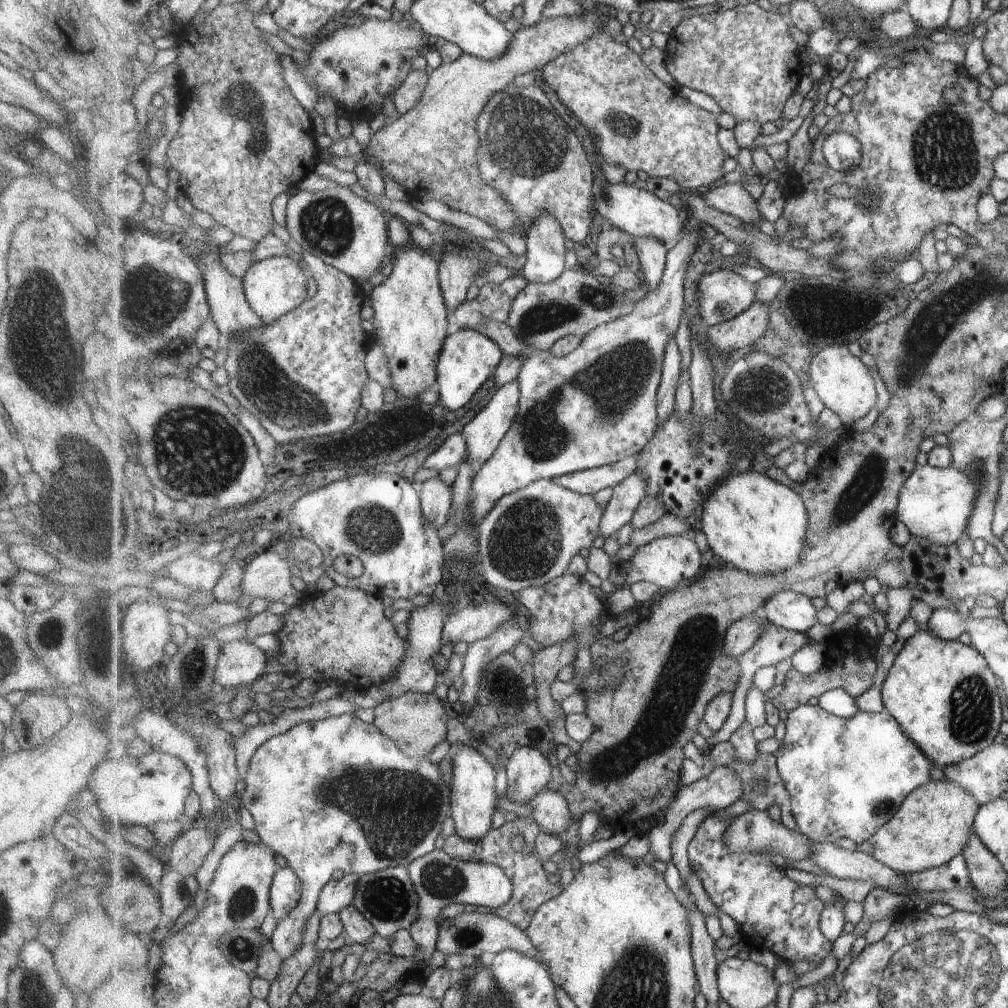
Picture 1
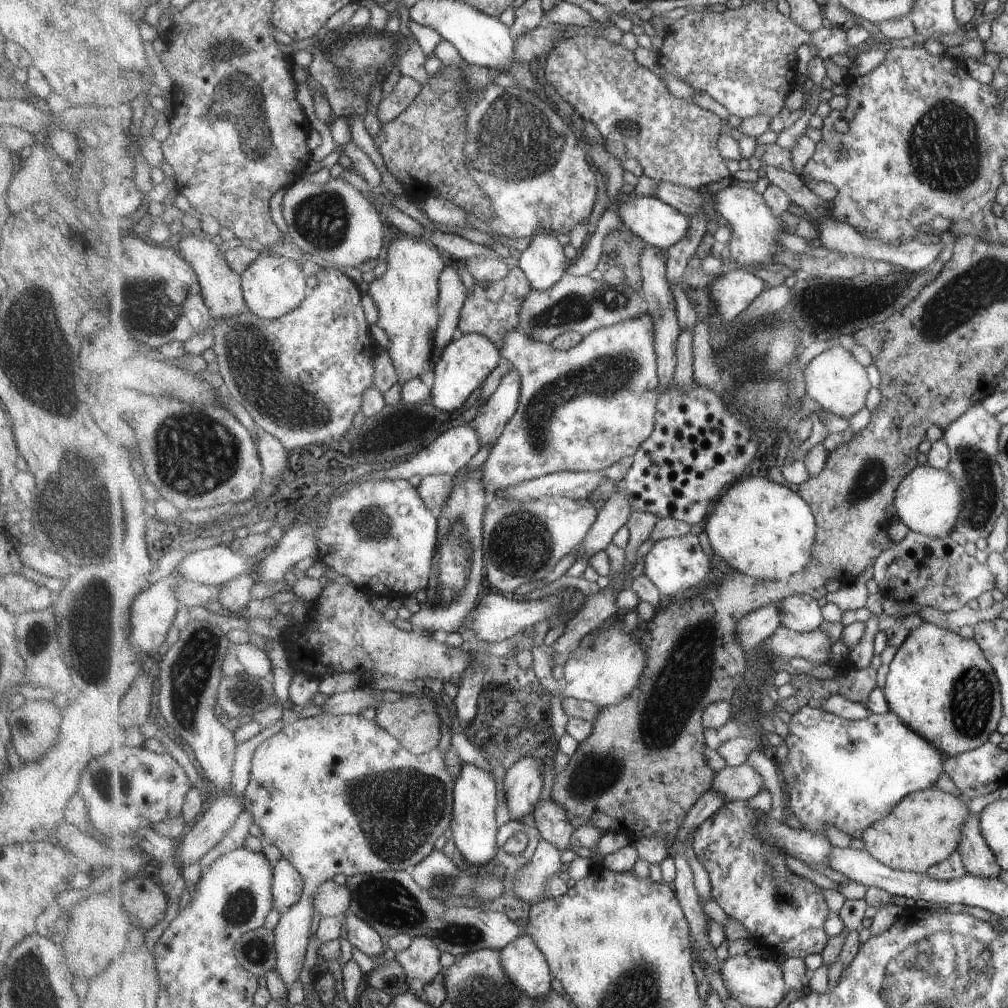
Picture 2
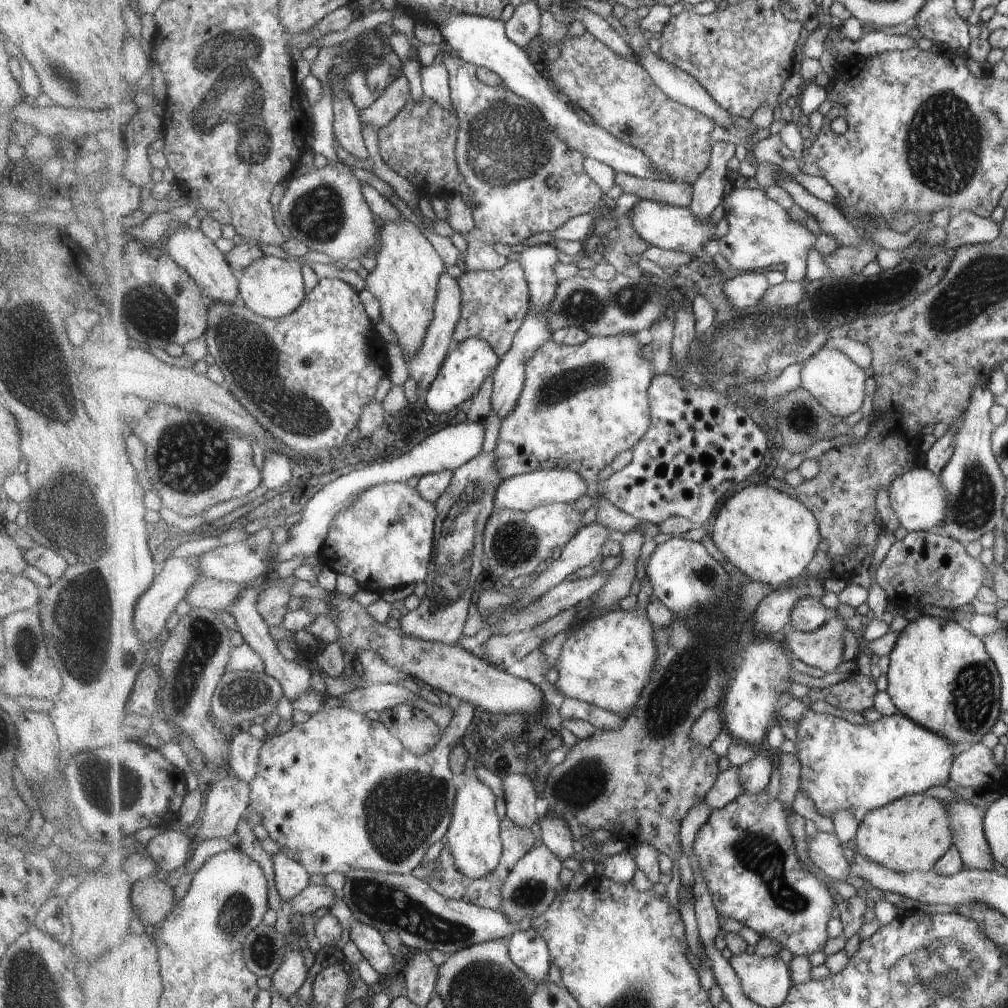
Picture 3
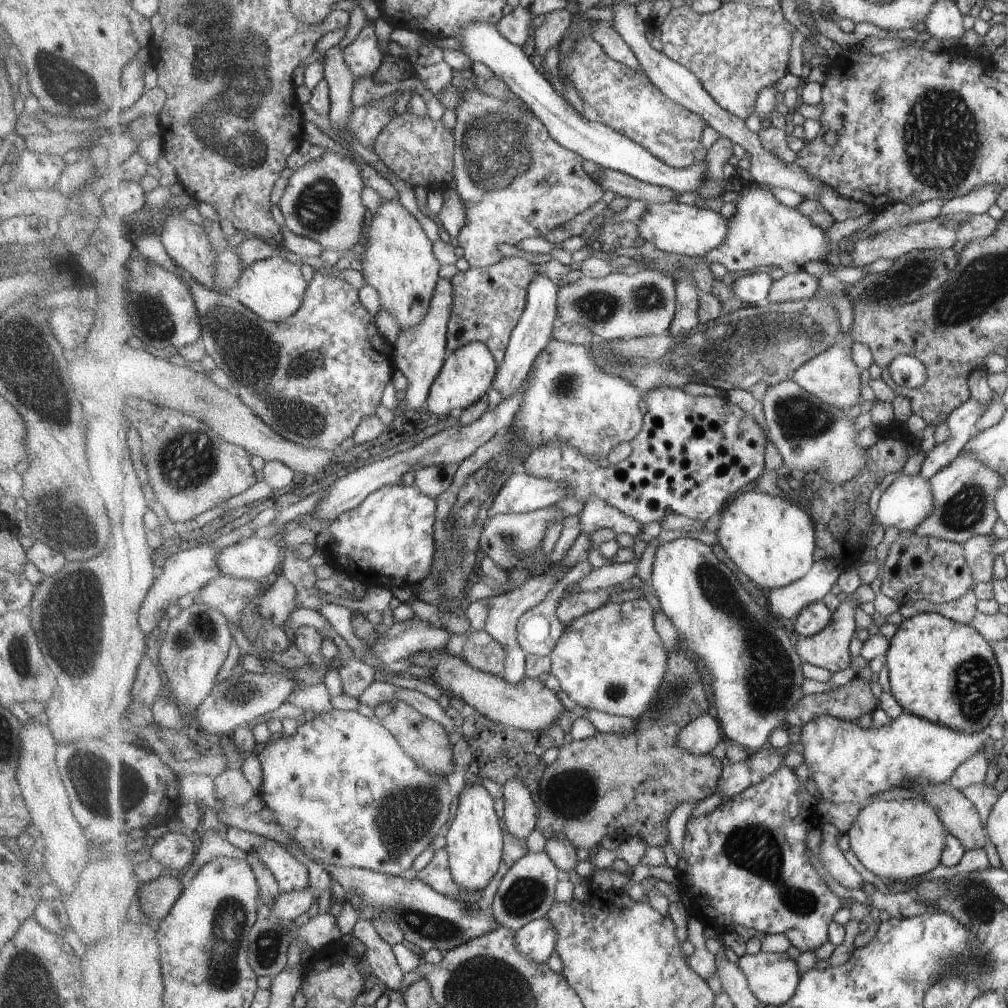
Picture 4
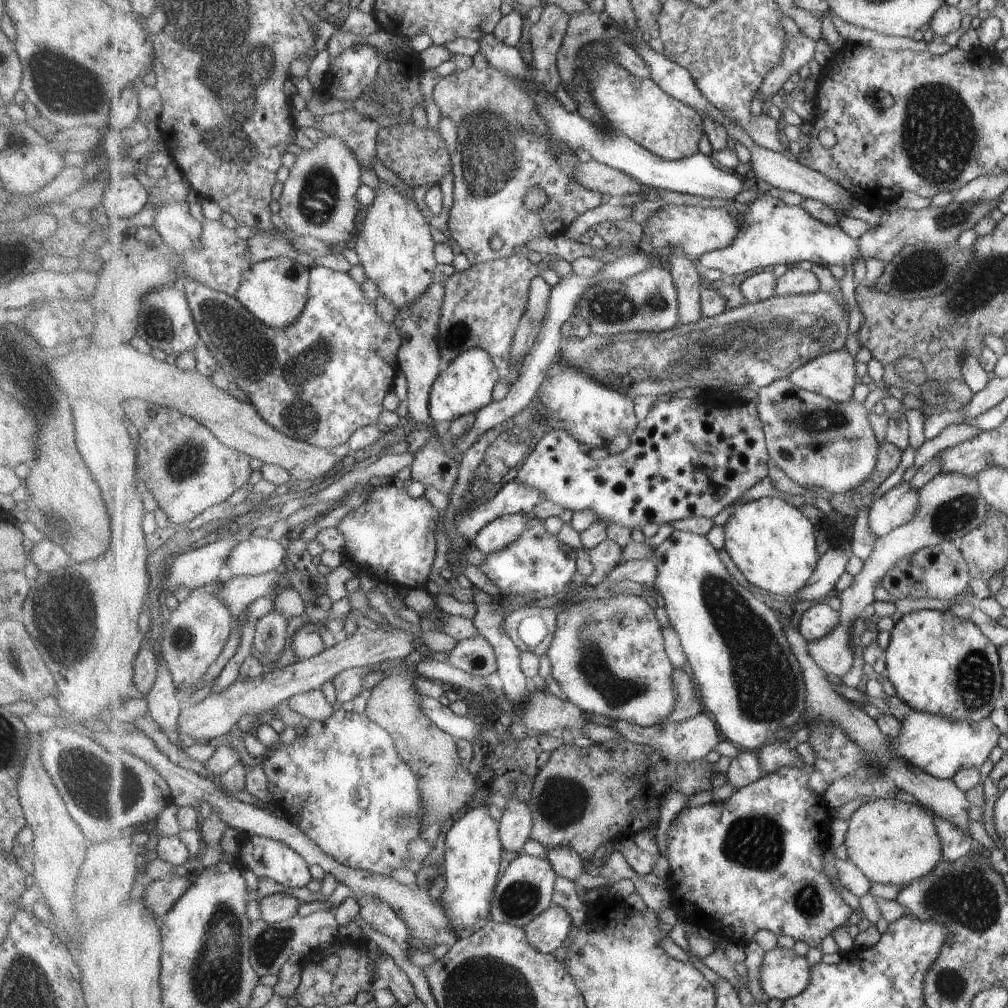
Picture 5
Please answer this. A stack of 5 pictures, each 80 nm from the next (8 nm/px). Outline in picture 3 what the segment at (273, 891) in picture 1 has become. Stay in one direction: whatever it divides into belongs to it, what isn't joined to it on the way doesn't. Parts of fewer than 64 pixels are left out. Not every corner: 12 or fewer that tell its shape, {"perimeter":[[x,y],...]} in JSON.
{"perimeter":[[280,851],[273,854],[275,887],[282,901],[312,885],[309,870]]}

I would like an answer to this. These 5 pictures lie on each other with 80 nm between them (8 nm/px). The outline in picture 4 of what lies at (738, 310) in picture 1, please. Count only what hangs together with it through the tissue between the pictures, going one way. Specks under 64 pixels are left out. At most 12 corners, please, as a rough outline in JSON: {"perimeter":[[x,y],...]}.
{"perimeter":[[755,272],[732,287],[745,304],[766,306],[774,282]]}

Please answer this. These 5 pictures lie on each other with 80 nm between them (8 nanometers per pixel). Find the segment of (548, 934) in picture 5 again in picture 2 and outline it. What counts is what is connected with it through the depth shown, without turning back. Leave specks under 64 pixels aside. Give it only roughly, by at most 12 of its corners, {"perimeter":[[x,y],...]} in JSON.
{"perimeter":[[525,931],[503,950],[509,976],[533,1002],[553,992],[551,966]]}

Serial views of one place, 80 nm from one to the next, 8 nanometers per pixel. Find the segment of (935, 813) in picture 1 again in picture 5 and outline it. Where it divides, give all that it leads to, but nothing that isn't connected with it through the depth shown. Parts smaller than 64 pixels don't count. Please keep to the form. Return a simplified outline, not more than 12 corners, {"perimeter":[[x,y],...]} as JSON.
{"perimeter":[[865,801],[848,856],[872,882],[903,884],[942,862],[936,816]]}

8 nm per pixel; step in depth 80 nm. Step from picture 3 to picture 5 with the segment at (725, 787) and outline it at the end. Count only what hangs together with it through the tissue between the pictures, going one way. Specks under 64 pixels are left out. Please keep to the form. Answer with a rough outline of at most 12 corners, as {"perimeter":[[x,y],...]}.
{"perimeter":[[757,750],[731,760],[723,782],[737,789],[766,775]]}

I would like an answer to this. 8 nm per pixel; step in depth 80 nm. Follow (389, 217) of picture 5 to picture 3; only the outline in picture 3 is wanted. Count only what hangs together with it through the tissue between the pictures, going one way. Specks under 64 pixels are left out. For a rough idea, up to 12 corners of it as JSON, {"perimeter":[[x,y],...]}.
{"perimeter":[[385,220],[366,290],[407,362],[447,266],[419,226]]}

